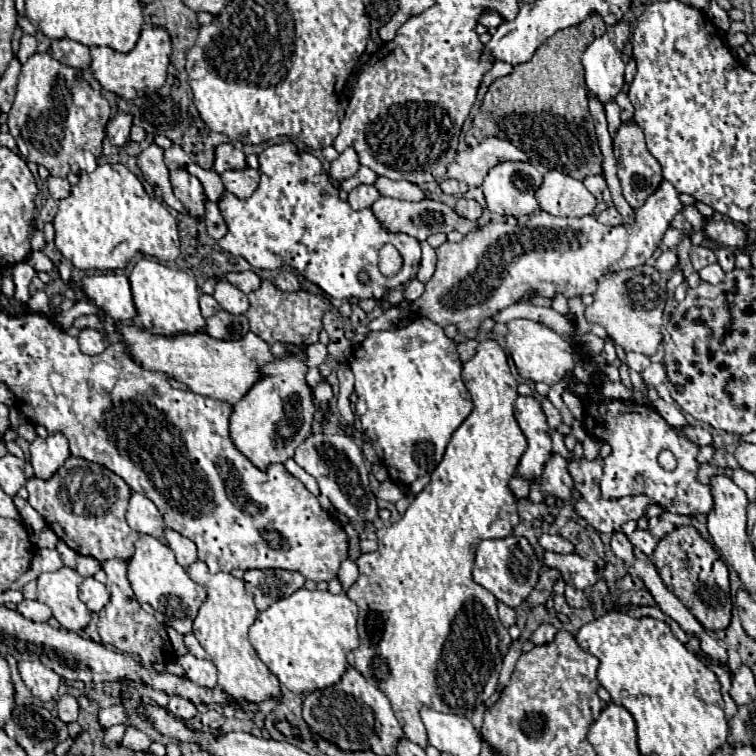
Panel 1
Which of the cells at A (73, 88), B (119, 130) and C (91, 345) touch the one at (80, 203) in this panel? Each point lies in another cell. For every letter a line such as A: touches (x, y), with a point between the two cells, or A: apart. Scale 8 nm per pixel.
A: touches (92, 171)
B: apart
C: apart

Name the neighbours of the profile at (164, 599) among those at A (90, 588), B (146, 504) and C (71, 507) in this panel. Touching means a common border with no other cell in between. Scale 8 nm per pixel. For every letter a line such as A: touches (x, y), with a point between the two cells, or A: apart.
A: apart
B: touches (150, 535)
C: touches (134, 548)

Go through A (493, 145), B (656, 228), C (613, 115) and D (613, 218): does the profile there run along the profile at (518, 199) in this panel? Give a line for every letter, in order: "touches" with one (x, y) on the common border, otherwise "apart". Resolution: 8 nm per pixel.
A: touches (499, 163)
B: touches (531, 214)
C: apart
D: apart

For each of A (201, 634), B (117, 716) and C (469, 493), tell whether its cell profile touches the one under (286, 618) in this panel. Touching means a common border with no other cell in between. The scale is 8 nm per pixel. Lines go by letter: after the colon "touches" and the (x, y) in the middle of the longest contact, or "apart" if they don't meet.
A: touches (258, 655)
B: apart
C: touches (356, 626)

